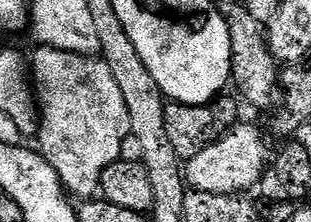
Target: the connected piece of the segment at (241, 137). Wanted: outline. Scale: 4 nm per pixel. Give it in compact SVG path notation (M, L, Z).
M238 122L231 131L221 136L207 150L199 150L195 158L191 158L184 165L186 185L192 191L206 192L207 194L234 194L248 193L248 188L260 185L261 176L265 173L271 159L269 144L265 136L253 124Z

